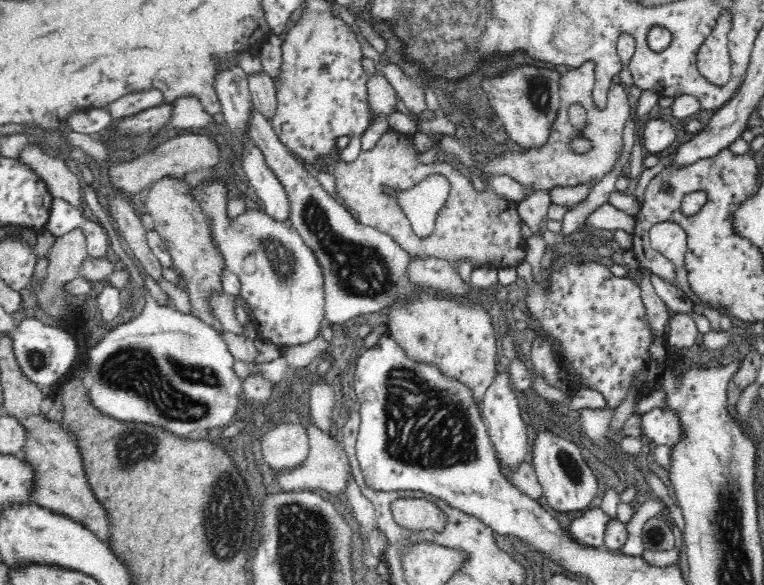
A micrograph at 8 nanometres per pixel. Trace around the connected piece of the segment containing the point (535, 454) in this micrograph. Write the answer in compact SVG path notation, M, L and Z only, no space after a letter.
M539 430L533 440L531 461L543 490L544 500L552 510L558 512L589 510L588 506L598 496L597 474L588 467L577 445L555 435L552 431Z

